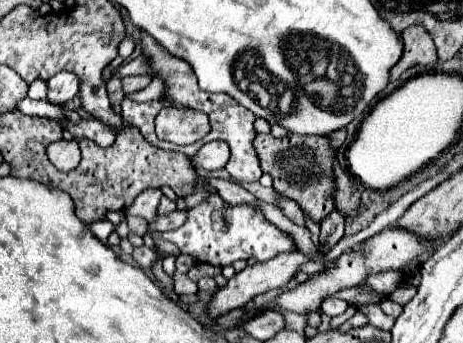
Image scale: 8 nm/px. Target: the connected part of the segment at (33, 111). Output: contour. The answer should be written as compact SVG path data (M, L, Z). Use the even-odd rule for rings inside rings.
M24 99L24 103L18 105L18 109L22 113L28 113L28 115L38 115L38 117L50 117L54 121L60 123L60 119L66 119L64 115L64 109L58 107L58 105L52 105L48 101L32 101L32 99Z

